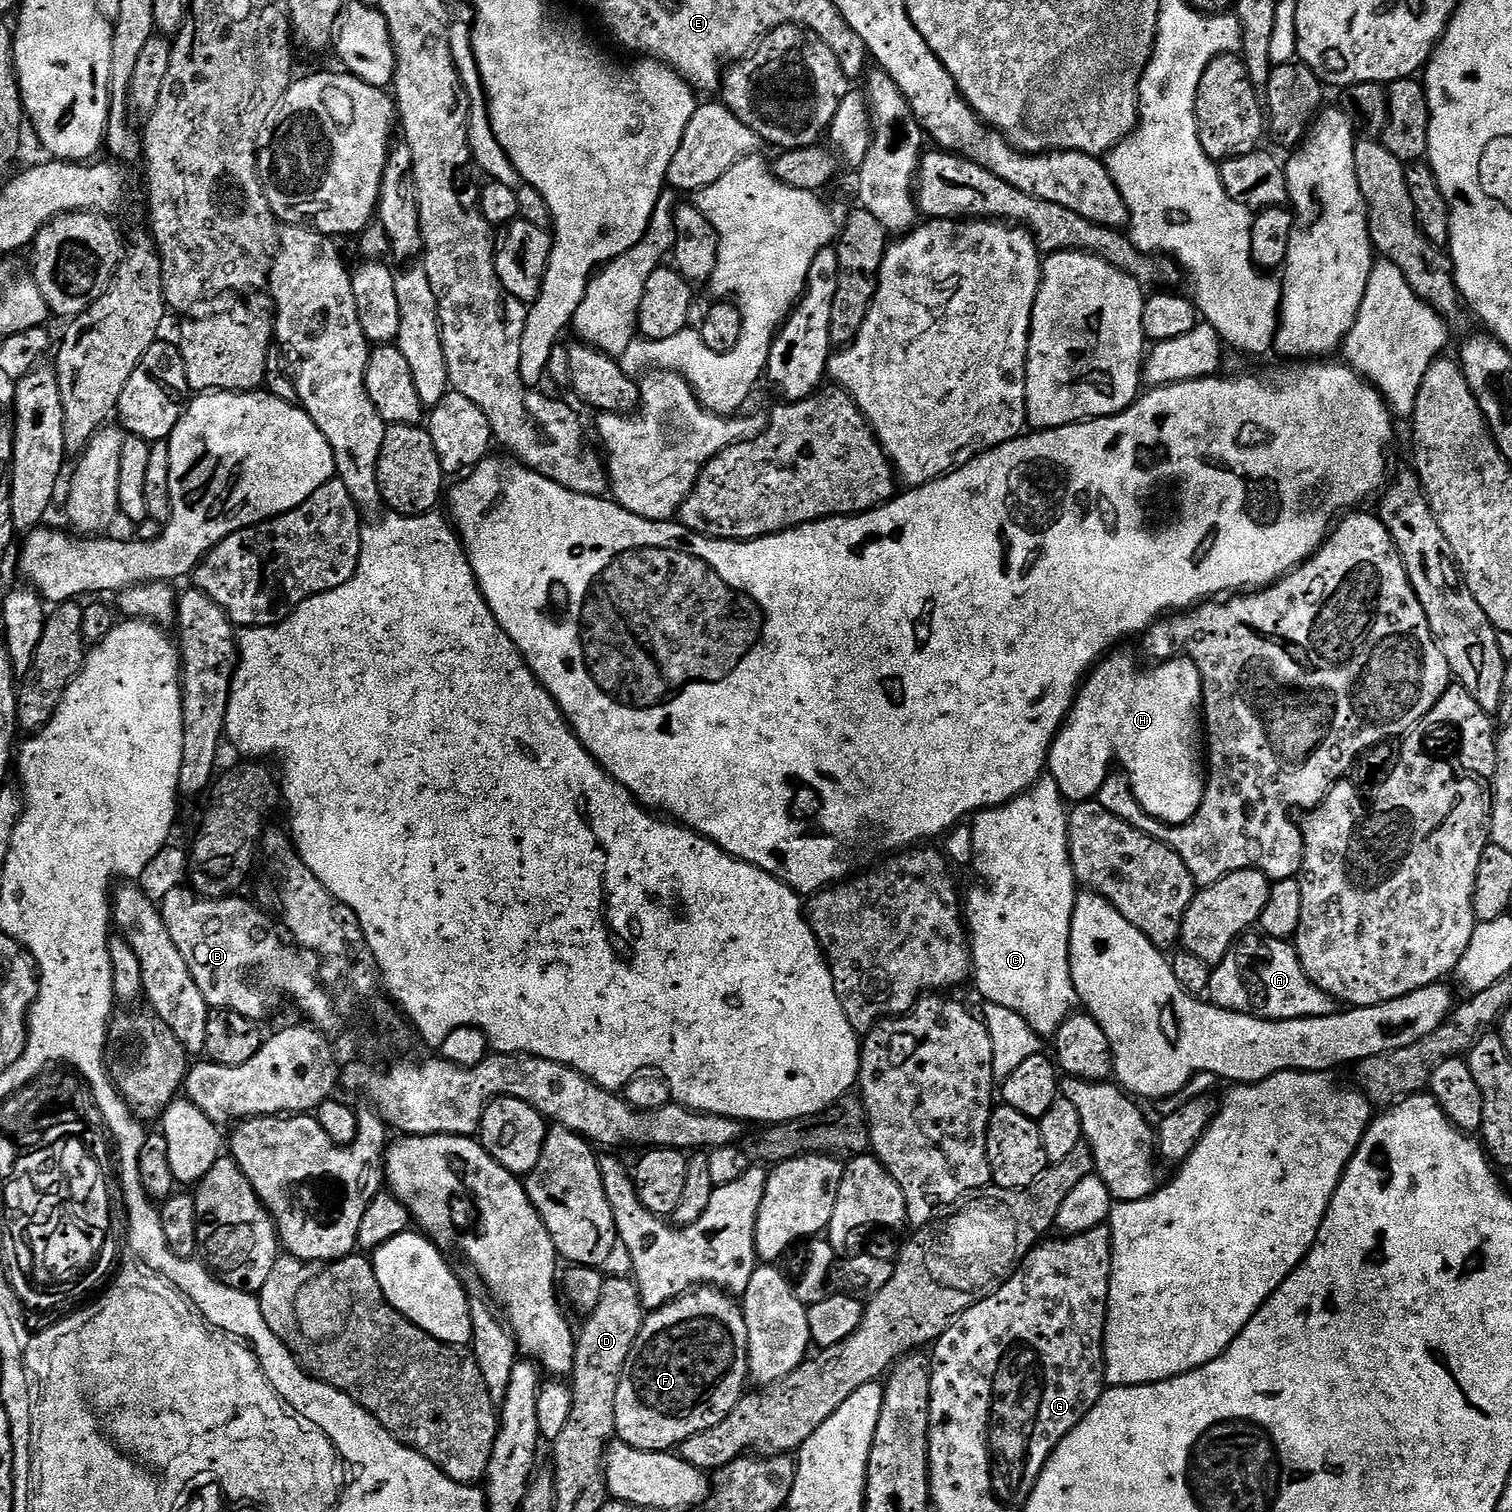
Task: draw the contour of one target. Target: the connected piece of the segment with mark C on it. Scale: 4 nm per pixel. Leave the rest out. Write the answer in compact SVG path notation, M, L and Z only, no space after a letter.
M1043 775L1032 787L1023 794L1016 796L1010 802L999 804L996 808L983 809L971 817L970 825L973 832L973 858L971 867L976 867L976 876L979 879L988 878L992 884L992 892L976 892L972 898L972 923L967 925L968 939L972 950L972 966L974 969L974 984L985 997L987 1003L1006 1006L1006 1010L1014 1010L1014 1014L1022 1014L1035 1032L1042 1038L1055 1037L1056 1032L1066 1022L1068 1017L1077 1011L1078 1001L1074 982L1070 978L1070 958L1068 957L1068 943L1070 942L1070 922L1074 914L1074 906L1078 895L1076 875L1072 869L1072 859L1068 853L1068 813L1064 795L1058 790L1058 782L1050 775Z

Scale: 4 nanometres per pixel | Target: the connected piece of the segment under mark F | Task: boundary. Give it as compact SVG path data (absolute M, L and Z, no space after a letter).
M700 1286L685 1292L669 1304L649 1311L642 1330L634 1338L630 1358L622 1370L616 1399L616 1436L624 1444L643 1452L666 1452L679 1449L686 1438L710 1426L718 1426L745 1395L748 1374L748 1335L743 1307L727 1292Z

